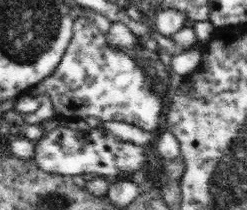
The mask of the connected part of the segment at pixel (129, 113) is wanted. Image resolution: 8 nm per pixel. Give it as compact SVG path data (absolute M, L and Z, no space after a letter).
M78 16L73 23L73 36L52 77L36 84L27 94L34 98L50 97L55 117L75 124L81 125L85 118L94 117L101 123L135 124L151 133L161 130L158 124L164 102L156 90L154 75L148 75L128 54L111 48L105 34L85 16Z

